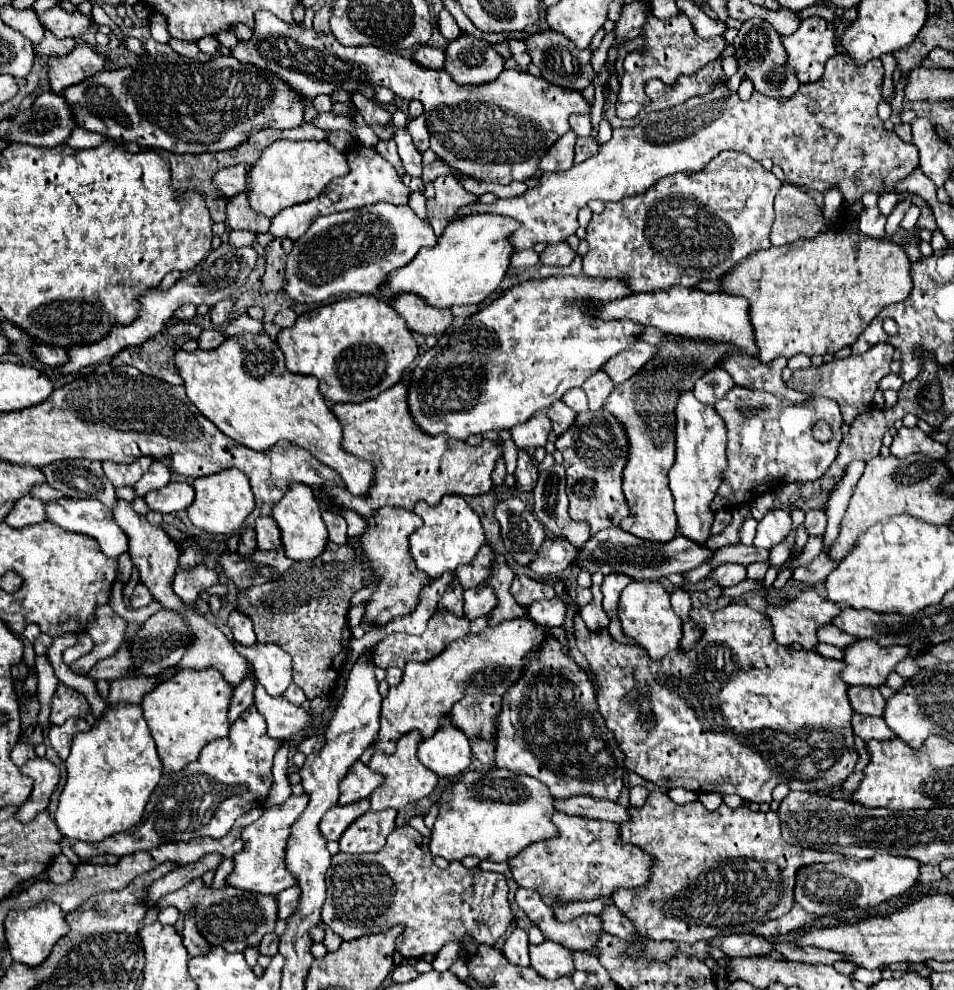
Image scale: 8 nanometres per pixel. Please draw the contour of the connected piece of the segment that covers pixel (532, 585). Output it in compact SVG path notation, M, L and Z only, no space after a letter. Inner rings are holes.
M516 574L512 586L510 586L510 594L514 596L514 600L518 604L530 606L534 600L542 600L542 598L554 598L556 592L550 584L542 584L536 582L524 574Z

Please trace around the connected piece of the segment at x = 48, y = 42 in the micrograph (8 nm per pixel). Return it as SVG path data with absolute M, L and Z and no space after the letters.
M46 30L46 36L40 44L36 44L36 54L40 56L52 56L52 54L58 54L58 56L66 56L72 48L76 46L74 38L56 38L52 34L48 34Z

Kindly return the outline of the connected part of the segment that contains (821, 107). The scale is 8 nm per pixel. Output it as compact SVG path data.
M836 54L832 56L828 62L826 62L826 68L824 68L824 76L812 84L800 84L800 88L796 90L796 94L786 102L786 104L778 104L774 98L770 96L764 96L764 94L752 94L752 98L748 102L740 102L736 94L730 94L726 90L724 84L716 84L716 88L706 94L706 96L696 96L696 98L690 98L688 102L684 102L684 106L676 106L672 110L662 110L662 112L650 112L638 126L634 128L618 128L614 130L612 138L600 146L600 152L588 160L584 160L582 164L576 164L572 166L570 170L566 172L560 172L560 174L542 174L540 178L540 184L536 188L528 188L522 196L514 196L514 198L498 198L494 204L482 204L482 202L474 202L474 204L468 204L464 208L458 210L458 214L454 216L454 220L458 218L466 218L470 214L500 214L500 216L510 216L514 220L520 222L520 228L514 230L510 236L508 236L508 242L512 244L514 250L526 250L526 248L532 248L534 244L542 242L542 244L560 244L564 242L568 236L572 236L578 228L578 212L586 206L586 202L590 200L622 200L622 198L628 198L628 196L642 196L654 182L658 182L660 178L664 176L670 176L670 174L676 174L676 172L700 172L708 160L712 160L716 154L720 154L722 150L738 150L738 152L744 152L748 154L750 158L754 160L764 160L764 158L770 158L774 164L778 164L782 170L784 170L784 176L788 180L788 184L794 184L794 186L800 186L800 188L814 188L814 190L820 190L820 192L826 192L832 184L838 184L840 190L842 190L842 196L846 202L856 202L862 198L864 192L872 190L876 194L884 194L884 192L894 192L894 184L896 180L908 176L916 166L918 166L918 150L914 144L908 144L904 140L900 140L894 132L888 132L884 128L884 122L878 118L876 114L876 106L878 102L882 100L880 92L882 92L882 80L884 80L884 68L882 68L882 62L880 60L872 60L864 66L852 66L852 60L846 56L846 54Z

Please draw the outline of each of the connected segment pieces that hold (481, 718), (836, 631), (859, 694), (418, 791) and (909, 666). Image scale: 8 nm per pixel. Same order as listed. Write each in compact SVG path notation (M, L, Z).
M476 694L464 696L452 708L452 724L460 726L466 736L484 736L490 738L494 734L494 716L500 710L500 696L492 694Z
M824 624L824 626L820 626L818 628L818 632L816 632L816 636L818 636L818 640L820 642L826 642L826 644L832 644L832 646L848 646L848 644L852 644L856 638L852 638L850 634L846 634L844 630L840 630L840 628L836 628L836 626L832 626L832 624Z
M850 686L848 688L848 698L852 704L854 712L860 714L870 714L870 716L882 716L884 712L884 698L876 688L870 686Z
M404 734L402 738L396 740L396 752L386 756L386 754L380 754L380 752L374 752L368 768L382 774L384 776L384 782L382 786L378 786L372 794L370 794L370 804L372 804L372 810L386 810L386 808L396 808L396 810L404 810L406 806L426 798L438 784L438 776L424 768L418 758L416 758L416 748L418 748L418 742L420 742L420 734Z
M904 658L904 662L898 662L894 670L896 670L900 676L904 676L904 678L912 678L914 674L920 672L920 668L918 668L910 658Z

